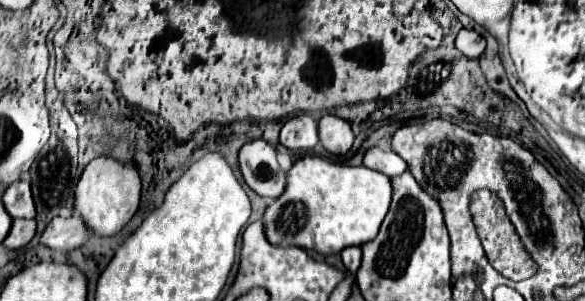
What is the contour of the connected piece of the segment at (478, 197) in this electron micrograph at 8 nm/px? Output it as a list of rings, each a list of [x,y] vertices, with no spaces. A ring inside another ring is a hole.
[[[481,189],[481,191],[473,193],[473,197],[471,197],[471,215],[473,215],[473,223],[477,227],[477,235],[481,239],[481,245],[485,249],[485,255],[487,255],[489,263],[503,277],[507,277],[511,281],[521,281],[521,279],[529,279],[531,275],[535,275],[537,265],[531,261],[531,257],[527,257],[527,251],[523,249],[521,239],[519,239],[513,223],[509,221],[507,213],[505,213],[503,201],[495,193],[491,193],[487,189]]]

